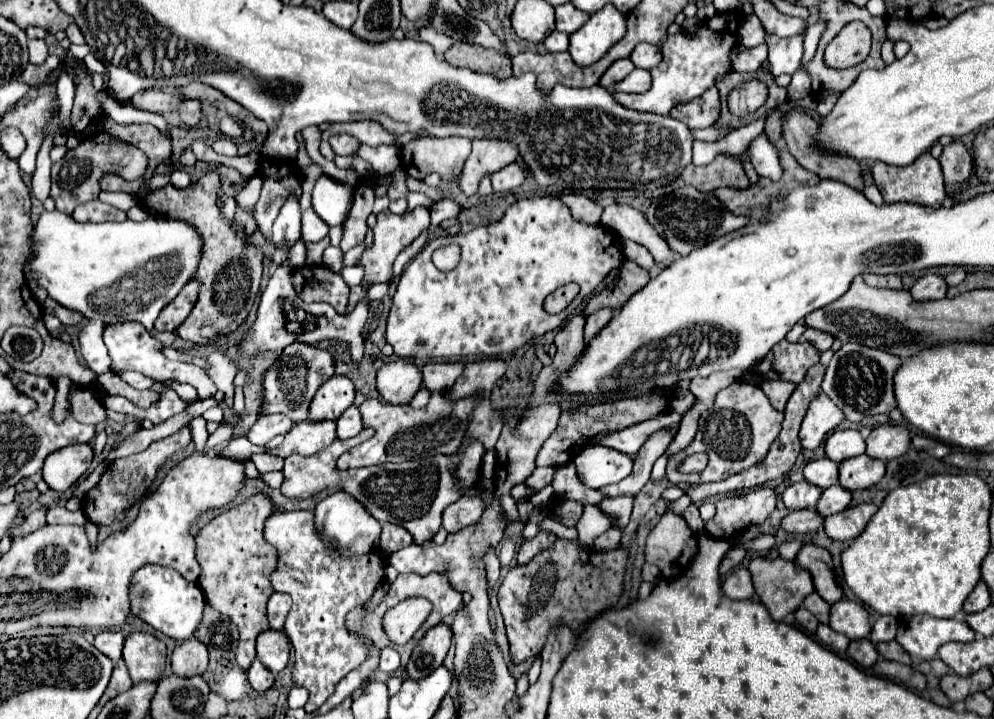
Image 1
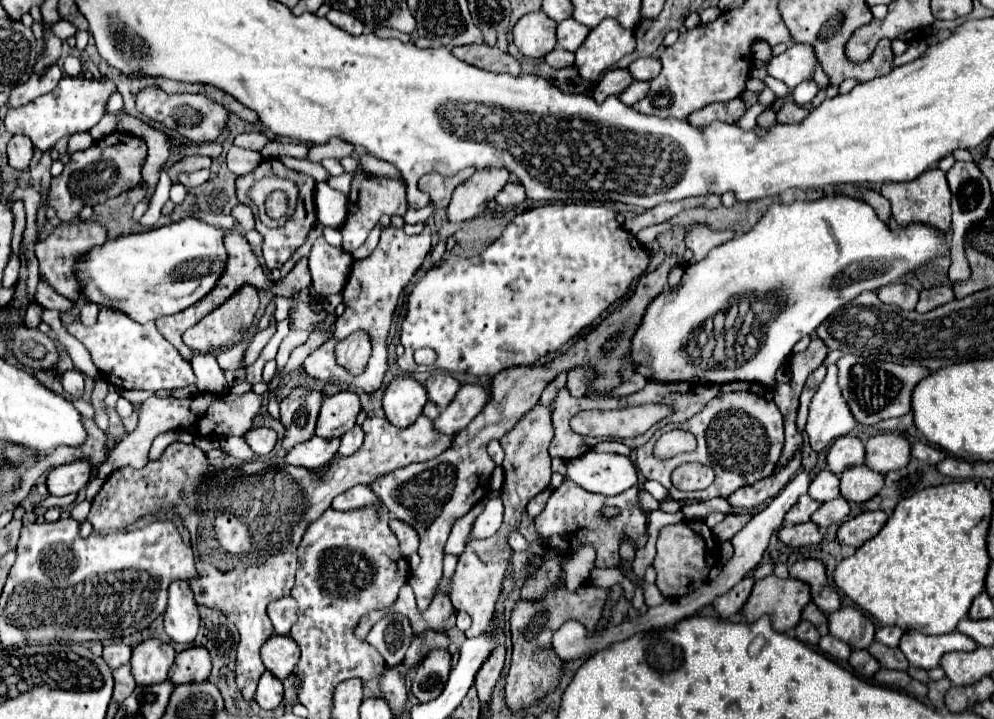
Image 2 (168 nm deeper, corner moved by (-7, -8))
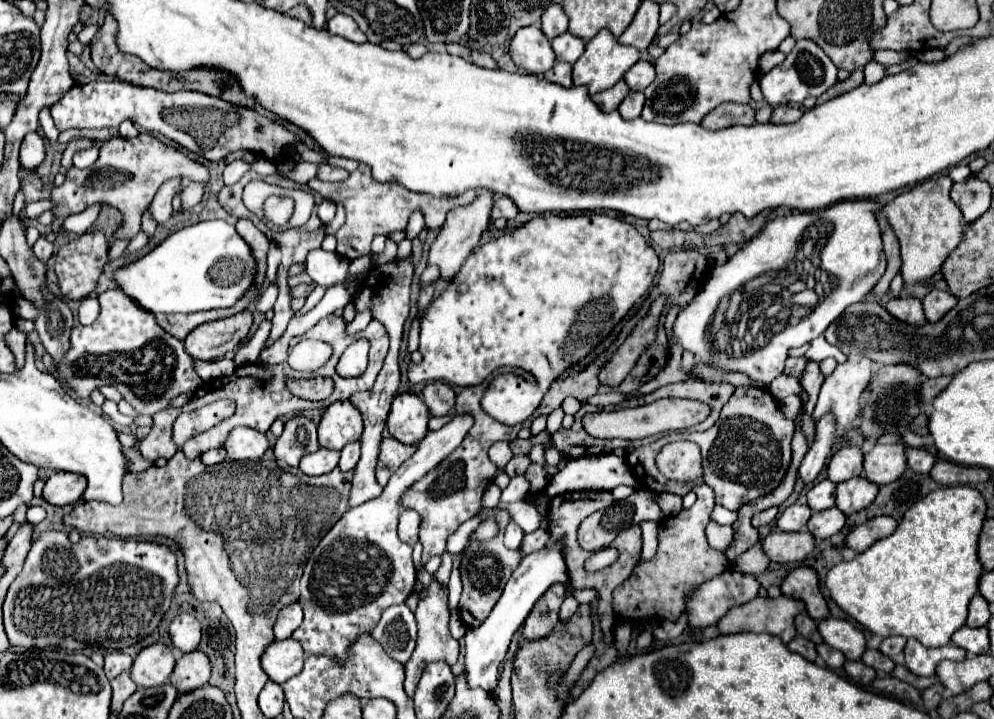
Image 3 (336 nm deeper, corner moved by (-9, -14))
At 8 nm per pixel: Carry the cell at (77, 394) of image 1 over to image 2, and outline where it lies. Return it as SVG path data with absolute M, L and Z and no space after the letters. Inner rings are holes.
M64 370L62 372L62 386L72 396L82 396L84 392L84 374L78 370Z

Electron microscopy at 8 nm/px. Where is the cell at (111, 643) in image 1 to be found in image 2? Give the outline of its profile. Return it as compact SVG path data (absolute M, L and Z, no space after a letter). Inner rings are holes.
M116 642L116 644L108 644L108 646L104 646L104 654L102 654L102 658L104 658L106 664L114 670L114 668L118 668L118 666L130 662L130 646L120 644L120 642Z

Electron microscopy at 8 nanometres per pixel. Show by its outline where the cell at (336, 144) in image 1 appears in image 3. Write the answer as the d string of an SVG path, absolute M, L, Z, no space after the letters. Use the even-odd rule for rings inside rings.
M300 162L296 164L296 170L292 170L292 174L280 174L282 178L290 178L294 182L306 184L308 180L312 180L318 172L318 164L310 164L310 162Z

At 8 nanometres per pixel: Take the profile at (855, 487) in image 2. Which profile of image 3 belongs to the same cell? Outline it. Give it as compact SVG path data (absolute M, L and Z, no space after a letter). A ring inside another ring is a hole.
M864 476L850 478L846 482L838 484L836 490L836 508L840 508L846 516L852 512L858 512L872 504L872 500L878 494L878 486L868 482Z

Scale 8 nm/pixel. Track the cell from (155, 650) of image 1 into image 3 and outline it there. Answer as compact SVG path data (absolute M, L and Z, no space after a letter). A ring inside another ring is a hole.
M156 642L152 646L142 648L136 654L134 664L130 668L130 676L136 686L152 688L164 684L170 678L172 670L174 670L172 648L162 642Z

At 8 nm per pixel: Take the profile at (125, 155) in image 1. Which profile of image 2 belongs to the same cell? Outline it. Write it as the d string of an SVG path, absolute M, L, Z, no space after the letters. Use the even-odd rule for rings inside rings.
M112 132L104 140L94 142L90 148L72 154L70 162L64 166L64 172L58 178L52 178L46 204L56 210L56 216L62 222L72 222L76 220L78 210L84 206L94 206L122 192L138 188L142 184L140 170L146 160L146 148L146 142L138 136Z

